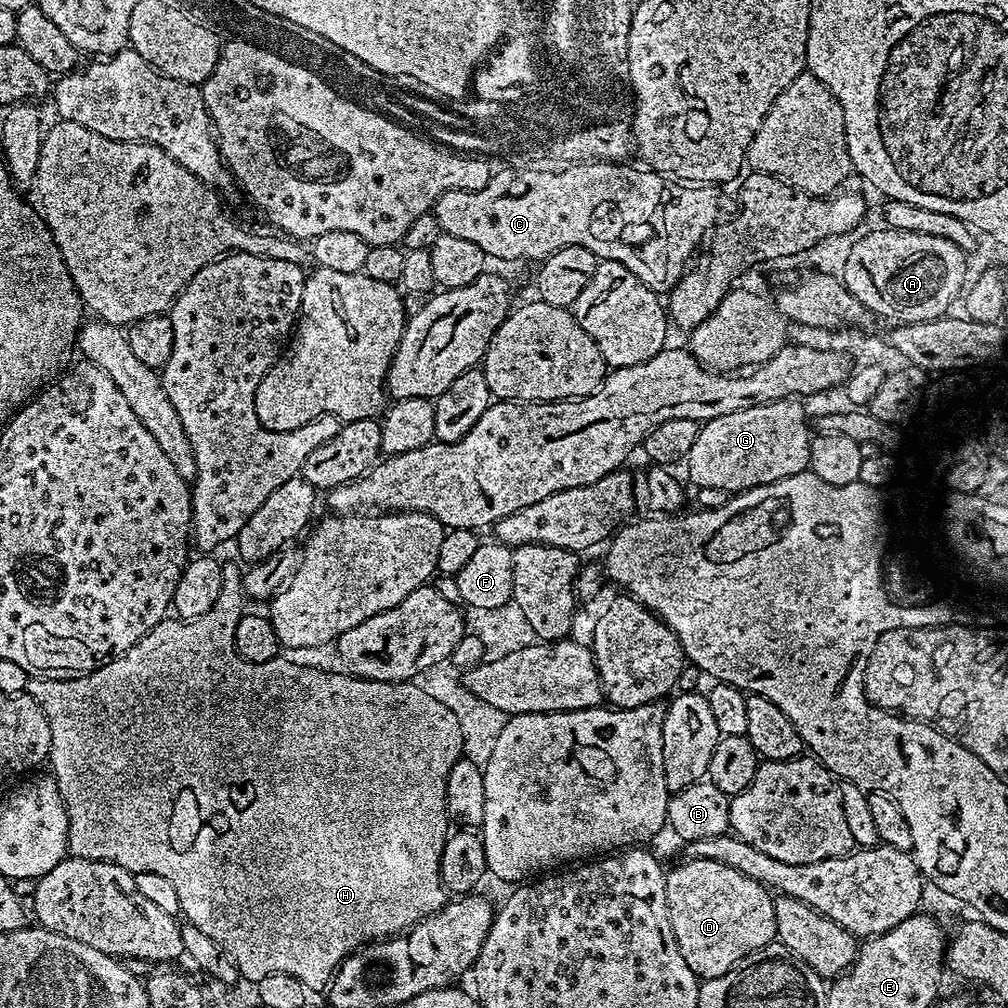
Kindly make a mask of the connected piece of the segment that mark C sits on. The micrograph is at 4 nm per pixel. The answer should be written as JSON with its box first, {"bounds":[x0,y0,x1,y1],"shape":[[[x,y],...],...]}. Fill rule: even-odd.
{"bounds":[434,162,718,294],"shape":[[[589,162],[561,163],[559,166],[540,166],[544,168],[508,168],[505,172],[497,171],[493,175],[492,180],[482,190],[474,190],[473,192],[463,192],[462,190],[444,192],[436,199],[434,215],[441,233],[453,235],[454,238],[465,239],[467,242],[473,243],[474,246],[484,252],[485,257],[492,258],[492,256],[497,256],[500,260],[520,260],[525,256],[528,260],[540,262],[550,253],[558,251],[559,248],[577,244],[586,250],[590,250],[600,260],[622,262],[622,266],[626,266],[639,280],[646,282],[646,286],[650,286],[653,292],[667,294],[679,282],[680,277],[684,275],[689,267],[690,261],[697,255],[698,249],[705,243],[709,233],[713,231],[714,225],[718,220],[718,217],[716,217],[716,204],[712,201],[711,194],[708,193],[711,191],[705,190],[703,187],[685,186],[683,183],[677,182],[667,175],[645,170],[643,167],[640,167],[641,169],[631,168],[628,164],[630,163]]]}

